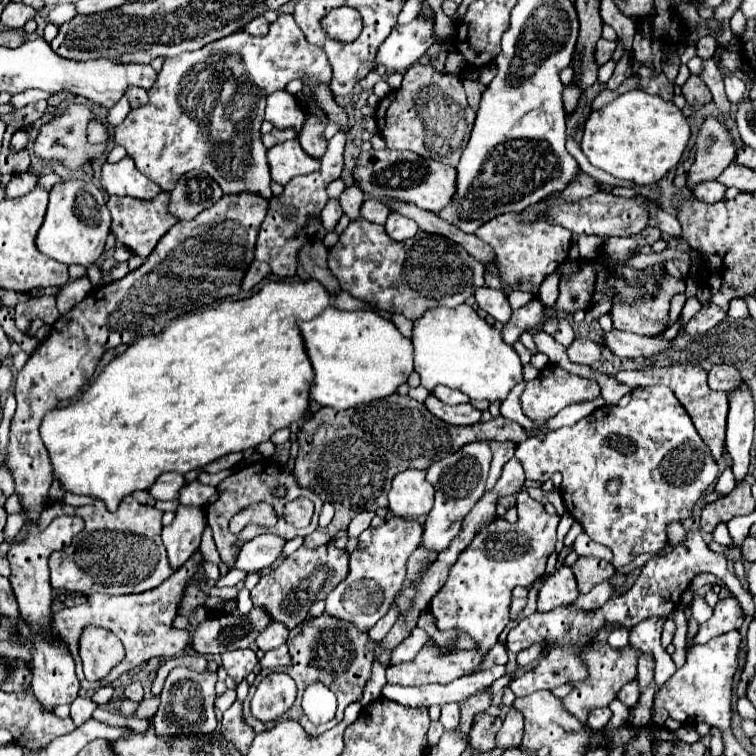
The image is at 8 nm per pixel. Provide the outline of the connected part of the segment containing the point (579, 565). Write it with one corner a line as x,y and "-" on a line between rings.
579,556
571,564
571,570
575,574
579,592
583,594
589,592
599,582
605,582
607,578
611,578
611,574
615,574
615,568
607,560
593,558
593,556

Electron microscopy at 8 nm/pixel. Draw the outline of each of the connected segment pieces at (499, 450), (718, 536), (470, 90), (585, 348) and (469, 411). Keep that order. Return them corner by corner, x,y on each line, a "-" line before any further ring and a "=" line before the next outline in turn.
507,440
507,442
490,442
489,446
491,446
491,452
493,452
493,460
491,460
491,470
489,470
487,490
485,490
485,492
489,492
489,490
495,486
495,482
499,480
501,470
503,470
503,466
505,466
505,462
513,456
517,444
511,442
511,440
=
725,524
715,528
715,532
713,532
713,540
715,540
715,542
719,542
723,548
735,548
735,544
733,544
733,540
731,540
729,530
727,530
727,526
725,526
=
467,82
465,84
465,94
467,94
467,100
473,110
479,108
479,100
481,100
483,90
485,90
485,84
481,84
481,82
=
577,336
573,340
573,344
567,348
567,356
569,356
569,360
573,360
577,364
593,364
601,358
601,348
603,348
601,344
595,344
587,338
=
429,396
425,400
427,410
431,410
431,414
435,414
437,418
441,418
447,424
459,424
459,426
469,426
469,424
477,424
481,418
481,410
473,408
471,404
457,404
457,406
449,406
439,402
437,398

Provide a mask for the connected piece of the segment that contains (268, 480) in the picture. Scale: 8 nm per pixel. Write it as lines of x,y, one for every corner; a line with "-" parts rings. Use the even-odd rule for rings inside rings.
261,458
261,460
253,462
253,464
249,464
249,466
241,468
241,470
237,470
237,472
228,476
224,480
235,480
235,482
231,482
230,486
230,483
228,485
226,482
222,481
219,486
217,486
217,494
205,504
205,514
207,514
207,522
209,522
211,530
213,530
213,540
215,540
217,552
219,552
219,556
221,556
221,562
223,562
227,568
233,568
233,566
235,566
235,560
237,560
239,548
241,548
245,542
249,542
251,538
255,538
255,536
259,536
259,534
269,532
267,528
245,528
245,530
239,535
233,535
229,532
229,522
233,516
238,511
247,508
247,506
255,504
255,502
269,502
269,504
273,504
277,516
279,516
281,522
283,522
283,520
285,520
285,518
283,518
283,508
285,508
285,504
291,502
291,500
295,500
295,498
299,498
299,496
309,496
309,498
313,500
313,504
315,504
315,516
313,516
313,522
311,522
307,528
299,529
295,528
295,526
291,526
291,524
287,524
287,526
281,524
281,526
273,526
271,532
273,532
273,534
283,534
283,536
287,536
287,540
291,540
291,538
295,538
295,536
307,536
313,533
313,530
317,528
319,512
321,512
321,506
323,506
321,498
319,498
317,494
313,494
309,488
299,486
297,480
295,480
295,476
293,476
293,470
285,470
285,468
279,466
275,460
-
283,474
287,474
287,478
285,478
-
275,486
285,486
285,488
287,488
285,498
275,498
275,496
271,494

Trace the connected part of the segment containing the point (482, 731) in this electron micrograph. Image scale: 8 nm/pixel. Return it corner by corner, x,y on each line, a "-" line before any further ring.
479,714
479,718
475,718
475,726
471,728
471,748
477,754
483,752
491,752
495,748
495,736
501,728
501,718
489,716
489,714

